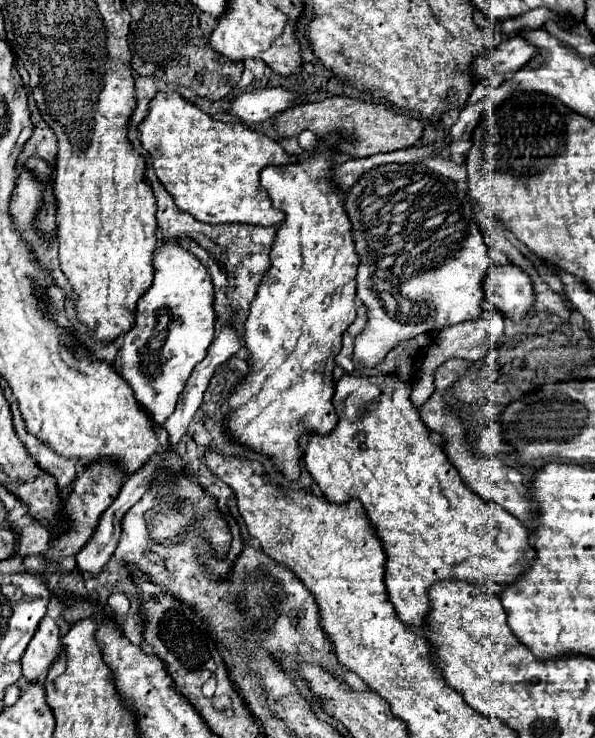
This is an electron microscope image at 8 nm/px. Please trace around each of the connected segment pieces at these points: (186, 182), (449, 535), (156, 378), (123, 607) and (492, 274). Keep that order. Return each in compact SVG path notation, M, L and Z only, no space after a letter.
M159 93L149 107L147 119L139 125L141 145L153 157L155 173L179 209L209 225L249 223L269 227L285 221L285 213L271 205L261 187L259 173L269 165L297 163L297 155L285 153L275 139L249 129L245 123L213 121L177 93Z
M345 375L339 379L337 389L335 389L335 397L333 397L333 407L339 415L339 423L337 427L329 433L329 435L311 435L307 449L305 449L305 467L311 473L311 477L315 479L315 483L319 485L321 493L325 499L329 499L331 503L347 503L351 499L361 501L361 505L367 511L367 517L371 519L371 523L377 529L377 535L383 543L383 549L386 553L385 565L385 586L389 599L397 611L397 615L401 617L401 621L405 625L413 625L413 627L425 627L427 623L427 615L429 615L429 597L427 591L433 583L443 581L443 579L457 579L457 581L467 581L473 585L483 585L487 588L489 594L498 595L502 591L503 585L511 585L513 581L517 581L521 575L527 573L529 565L525 565L531 557L533 557L533 547L529 543L529 531L525 529L525 525L513 517L511 513L507 513L503 507L495 505L495 503L487 503L483 499L479 499L479 495L471 493L471 489L467 489L467 485L463 483L463 479L459 477L457 469L451 465L451 461L447 459L447 455L443 453L443 449L439 445L433 445L431 437L429 437L429 429L425 427L425 423L419 417L419 409L411 403L409 399L411 395L411 385L407 385L407 381L399 381L399 377L393 375L377 375L377 377L353 377L353 375Z
M167 241L153 257L155 281L137 303L135 327L125 333L123 347L115 357L115 371L131 385L135 399L149 417L163 425L175 411L175 403L193 367L203 361L215 333L213 283L201 261L175 243Z
M111 595L107 601L107 609L109 609L109 615L117 613L119 617L125 617L125 613L129 611L129 601L125 595Z
M493 263L483 281L487 299L509 319L521 321L533 305L533 285L529 275L513 263Z

